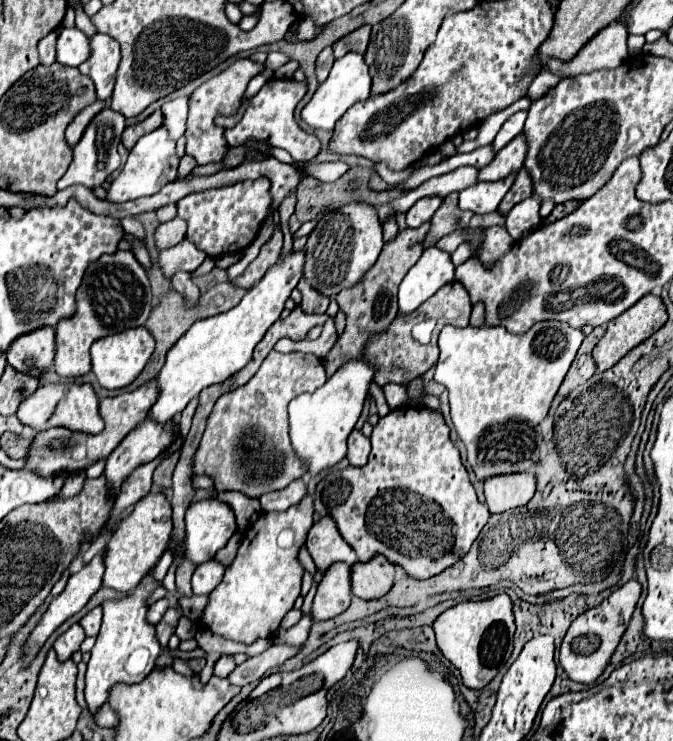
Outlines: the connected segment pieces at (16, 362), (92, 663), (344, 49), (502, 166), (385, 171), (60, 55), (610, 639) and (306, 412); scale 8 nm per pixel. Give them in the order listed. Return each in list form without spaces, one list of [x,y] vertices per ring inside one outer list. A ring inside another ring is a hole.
[[[41,326],[13,340],[7,350],[7,362],[19,372],[43,376],[55,356],[55,330]]]
[[[149,570],[145,574],[145,578],[139,582],[139,586],[135,588],[133,594],[129,596],[123,596],[119,600],[105,600],[101,606],[103,606],[103,624],[101,624],[101,630],[99,630],[99,636],[97,636],[97,642],[91,650],[91,660],[87,664],[87,686],[85,686],[85,700],[89,704],[89,710],[91,714],[107,702],[107,692],[113,684],[117,682],[137,682],[137,680],[143,680],[145,674],[149,674],[155,666],[155,660],[161,656],[161,654],[168,654],[173,661],[178,660],[175,656],[175,651],[168,646],[163,648],[159,642],[157,642],[155,628],[153,624],[149,624],[147,620],[147,598],[151,596],[151,590],[147,590],[147,586],[155,586],[155,576],[153,576],[153,570]],[[139,648],[145,648],[149,650],[149,662],[147,666],[143,668],[143,672],[135,674],[135,672],[129,672],[127,670],[127,662],[131,658],[131,654]]]
[[[361,26],[361,28],[357,28],[357,30],[349,32],[347,36],[339,38],[339,40],[333,44],[333,54],[335,54],[335,58],[345,56],[347,52],[363,54],[363,52],[367,50],[369,34],[371,34],[371,26]]]
[[[521,132],[505,148],[501,148],[497,152],[497,156],[493,158],[493,162],[489,166],[481,168],[479,180],[501,180],[501,178],[505,178],[509,172],[515,172],[523,166],[525,154],[527,154],[527,136],[523,136],[523,132]]]
[[[383,162],[375,164],[374,168],[378,172],[379,176],[390,185],[405,182],[408,177],[416,170],[413,167],[409,167],[401,172],[393,172],[392,170],[389,170],[387,165],[383,164]]]
[[[63,28],[57,38],[57,62],[79,66],[89,56],[89,38],[77,28]]]
[[[631,578],[621,588],[617,588],[609,598],[605,598],[599,606],[593,606],[593,608],[585,610],[583,614],[579,614],[571,622],[567,634],[561,642],[559,664],[563,666],[563,670],[567,672],[567,676],[573,682],[591,684],[601,676],[601,672],[605,670],[613,650],[617,648],[617,644],[619,644],[627,624],[629,624],[629,618],[635,610],[639,594],[641,594],[641,584],[635,578]]]
[[[365,358],[349,360],[313,394],[301,394],[289,404],[289,436],[297,458],[307,466],[311,476],[333,468],[347,454],[347,436],[361,414],[365,394],[373,380],[373,368]]]

